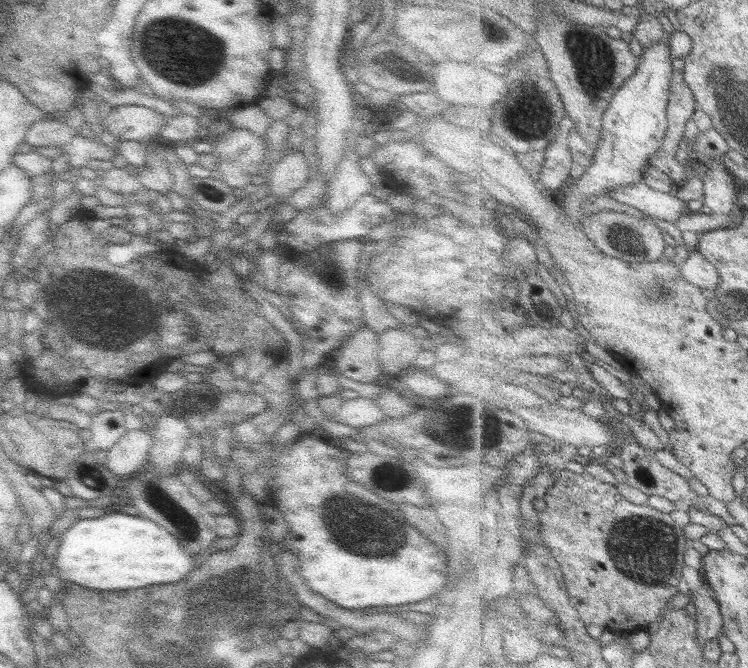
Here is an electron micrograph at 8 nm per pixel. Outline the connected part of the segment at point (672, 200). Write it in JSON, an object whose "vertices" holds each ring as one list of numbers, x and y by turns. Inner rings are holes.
{"vertices":[[645,181,634,186,618,188,607,194,647,213,663,225,668,223,676,225,676,222,689,211,687,202,677,195,676,189,672,192,661,192,650,188]]}

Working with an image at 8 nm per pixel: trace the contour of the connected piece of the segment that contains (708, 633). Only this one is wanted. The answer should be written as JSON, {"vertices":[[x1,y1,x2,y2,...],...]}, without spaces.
{"vertices":[[704,586,691,594,697,608,699,638,702,647,710,640,718,639,725,630,725,619,722,605,709,586]]}

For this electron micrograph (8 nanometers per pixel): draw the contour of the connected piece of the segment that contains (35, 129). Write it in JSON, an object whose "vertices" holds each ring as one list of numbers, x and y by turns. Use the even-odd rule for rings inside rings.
{"vertices":[[42,119,32,123,28,129,25,142,32,147,64,147,72,143,77,128,70,126,67,119]]}

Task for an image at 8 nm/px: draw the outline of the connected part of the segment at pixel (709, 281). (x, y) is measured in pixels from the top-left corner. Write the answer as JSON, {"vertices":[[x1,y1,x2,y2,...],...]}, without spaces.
{"vertices":[[694,252,682,263,682,272,692,284,714,292,723,283,723,277,720,276,720,270,716,264,712,264,712,261,700,252]]}

